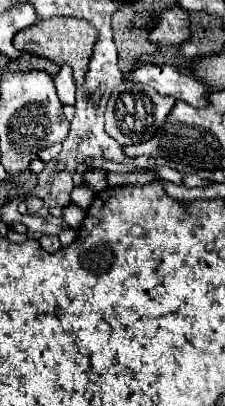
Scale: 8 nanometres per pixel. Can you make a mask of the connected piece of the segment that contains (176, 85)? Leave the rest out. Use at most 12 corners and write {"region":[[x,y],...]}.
{"region":[[135,65],[123,81],[151,85],[193,107],[205,89],[169,65]]}

